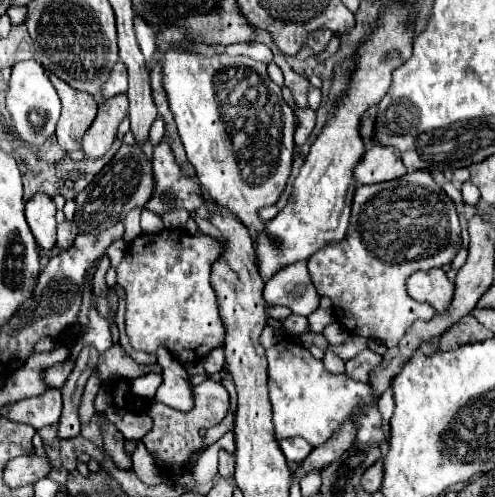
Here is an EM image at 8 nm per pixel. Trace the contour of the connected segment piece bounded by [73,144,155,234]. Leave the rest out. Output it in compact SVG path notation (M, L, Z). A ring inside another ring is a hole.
M123 144L117 154L111 158L111 162L93 178L93 182L75 198L77 212L73 222L77 222L77 228L89 234L99 234L99 230L105 230L113 226L115 222L121 220L127 212L133 208L145 208L149 202L149 196L153 194L155 188L155 178L153 178L153 168L151 160L143 154L143 150L133 144L127 146Z

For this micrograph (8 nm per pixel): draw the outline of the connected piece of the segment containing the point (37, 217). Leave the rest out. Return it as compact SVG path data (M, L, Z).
M35 194L25 204L25 216L33 236L37 238L37 244L45 250L51 250L55 246L55 228L57 228L53 200L47 194Z

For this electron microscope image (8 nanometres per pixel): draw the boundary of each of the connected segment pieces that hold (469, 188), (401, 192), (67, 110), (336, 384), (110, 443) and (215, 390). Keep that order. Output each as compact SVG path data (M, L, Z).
M465 182L465 184L461 186L461 196L463 196L463 202L465 202L467 206L475 206L475 204L479 202L479 190L477 190L471 182Z
M427 170L407 172L403 178L389 182L379 182L371 186L359 186L353 198L351 224L345 240L333 242L333 246L323 246L309 258L309 274L321 296L329 296L335 308L337 322L353 336L381 340L387 348L399 344L407 328L415 320L431 320L435 310L429 304L415 302L405 288L405 280L417 270L441 268L451 262L461 248L461 226L453 200L445 194L441 186L435 184Z
M49 74L59 98L61 98L61 118L57 122L57 140L65 152L79 150L81 138L95 120L95 98L91 94L73 90L69 84Z
M291 338L279 340L277 346L267 350L269 360L269 400L273 406L273 424L275 436L293 438L301 436L311 446L321 446L331 438L331 434L353 416L361 406L367 406L367 412L359 416L357 442L377 442L383 444L381 414L377 404L371 404L371 386L357 382L345 374L331 374L325 370L323 362L313 358L311 352Z
M103 416L103 420L100 423L102 430L104 431L103 448L112 457L113 461L119 468L129 468L131 466L131 458L125 454L124 437L121 432Z
M215 380L201 382L199 386L193 388L193 394L195 394L195 408L191 412L177 412L157 400L151 400L145 410L153 418L153 430L143 438L145 446L153 454L157 464L167 470L169 478L175 472L181 472L187 466L191 454L201 448L199 430L219 424L227 416L227 410L229 410L229 394L227 394L225 386Z

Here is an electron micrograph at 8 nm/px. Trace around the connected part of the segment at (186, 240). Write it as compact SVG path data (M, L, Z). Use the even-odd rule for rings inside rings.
M163 230L159 234L141 234L139 238L135 238L131 242L131 246L127 248L121 264L117 266L117 282L125 288L127 292L127 320L125 320L125 332L129 336L129 342L135 350L143 350L143 352L149 352L149 354L155 354L159 346L165 346L171 356L179 362L201 362L211 350L215 348L221 348L223 346L223 320L219 316L219 310L217 310L217 298L215 298L215 292L209 284L209 274L211 274L211 266L213 262L217 262L217 254L221 254L221 244L209 236L209 234L203 234L201 230L197 230L195 234L187 232L187 230Z

